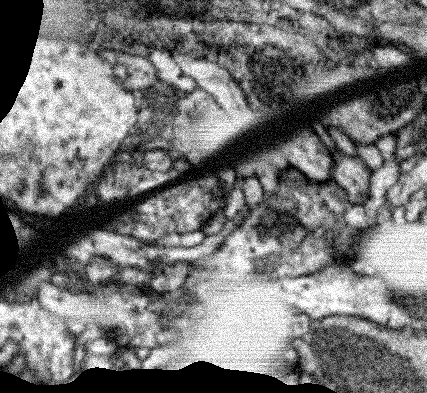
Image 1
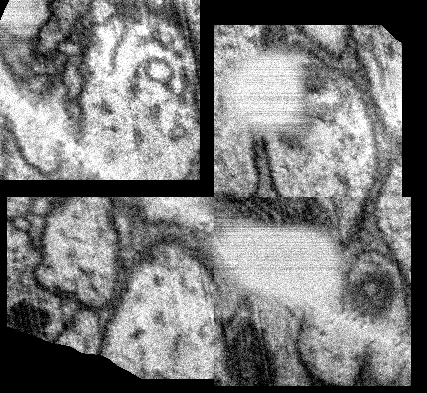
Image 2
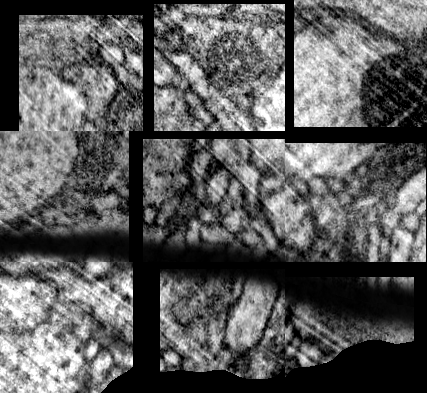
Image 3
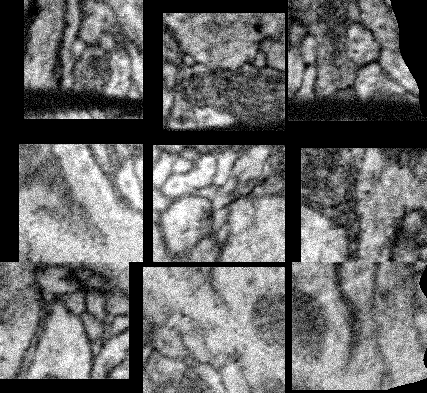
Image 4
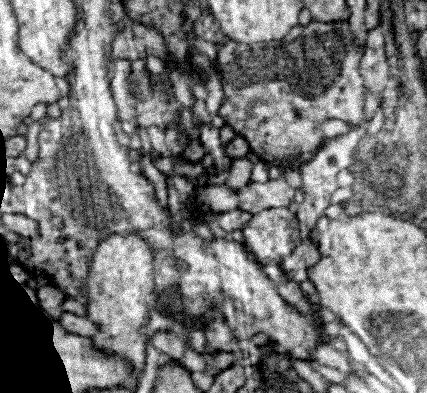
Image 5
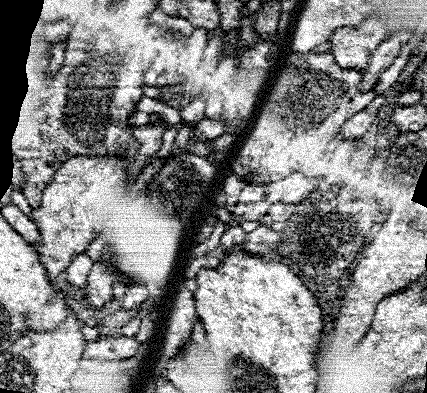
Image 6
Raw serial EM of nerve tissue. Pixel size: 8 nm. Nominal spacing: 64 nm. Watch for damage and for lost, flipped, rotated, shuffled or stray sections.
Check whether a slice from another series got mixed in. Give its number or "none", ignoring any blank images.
2

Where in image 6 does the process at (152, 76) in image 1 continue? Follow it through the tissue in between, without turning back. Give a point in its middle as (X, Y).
(352, 47)

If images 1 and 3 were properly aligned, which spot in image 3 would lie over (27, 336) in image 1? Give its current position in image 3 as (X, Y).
(34, 359)

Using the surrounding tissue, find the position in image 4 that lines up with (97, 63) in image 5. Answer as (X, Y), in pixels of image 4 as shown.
(52, 47)

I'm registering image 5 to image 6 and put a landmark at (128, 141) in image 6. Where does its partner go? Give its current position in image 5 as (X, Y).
(134, 199)

